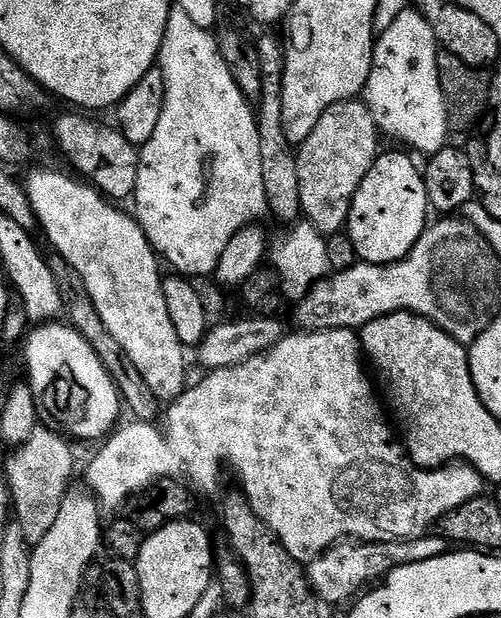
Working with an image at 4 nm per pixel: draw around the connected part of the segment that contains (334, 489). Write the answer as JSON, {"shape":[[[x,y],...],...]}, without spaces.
{"shape":[[[337,329],[336,331],[308,331],[306,333],[294,334],[295,335],[291,335],[291,333],[284,334],[283,340],[280,341],[277,346],[268,349],[266,355],[258,355],[257,357],[253,357],[249,361],[245,361],[244,363],[242,363],[241,365],[237,365],[236,367],[226,367],[225,369],[217,369],[216,371],[207,371],[206,374],[204,374],[204,379],[201,380],[200,383],[196,385],[196,387],[194,387],[194,385],[188,386],[186,390],[184,390],[183,394],[180,395],[178,399],[174,400],[174,402],[172,402],[170,406],[166,408],[165,414],[162,416],[161,419],[161,424],[163,423],[163,431],[161,428],[159,428],[159,425],[156,425],[155,423],[143,423],[138,421],[129,422],[130,424],[128,425],[128,427],[120,426],[118,430],[116,430],[114,434],[112,434],[110,438],[108,438],[106,442],[104,442],[102,446],[100,446],[104,447],[101,448],[100,451],[92,457],[91,464],[89,464],[87,467],[88,485],[86,484],[86,486],[89,488],[90,494],[97,500],[100,508],[102,508],[104,512],[107,512],[115,511],[120,506],[120,510],[120,508],[122,508],[124,504],[128,502],[128,500],[138,495],[140,491],[146,491],[148,487],[158,483],[161,479],[177,479],[180,481],[186,480],[186,482],[190,484],[190,486],[194,488],[196,492],[198,492],[197,490],[199,490],[204,491],[204,493],[207,495],[211,495],[219,487],[219,478],[221,478],[223,475],[222,463],[232,463],[232,465],[235,466],[236,473],[239,474],[239,483],[241,486],[243,486],[240,487],[242,494],[247,496],[247,500],[249,501],[249,505],[253,509],[253,513],[255,514],[255,516],[257,516],[257,518],[259,518],[260,521],[264,523],[264,525],[266,525],[266,527],[269,528],[277,538],[279,538],[279,544],[284,549],[286,549],[286,551],[288,551],[290,555],[295,558],[295,560],[297,560],[299,563],[307,565],[310,564],[312,559],[315,559],[318,555],[323,554],[323,552],[326,551],[327,548],[334,547],[335,544],[340,541],[362,541],[364,543],[380,543],[381,541],[393,541],[394,539],[405,540],[426,536],[428,532],[432,530],[430,529],[431,523],[438,524],[440,520],[442,520],[443,515],[445,513],[449,513],[453,509],[457,509],[457,505],[465,505],[465,501],[473,501],[474,499],[480,498],[480,496],[484,494],[483,487],[485,488],[485,480],[483,476],[477,474],[474,467],[468,467],[467,464],[462,461],[456,461],[446,467],[436,467],[434,469],[417,469],[415,464],[412,463],[410,459],[408,459],[406,450],[402,442],[400,442],[400,440],[397,438],[396,432],[393,430],[393,427],[393,432],[391,432],[391,427],[389,424],[387,424],[386,417],[383,416],[383,407],[381,404],[379,404],[379,399],[377,396],[375,396],[374,389],[371,388],[371,379],[369,376],[367,376],[366,369],[363,368],[363,363],[365,364],[365,356],[361,346],[361,339],[355,331]]]}

